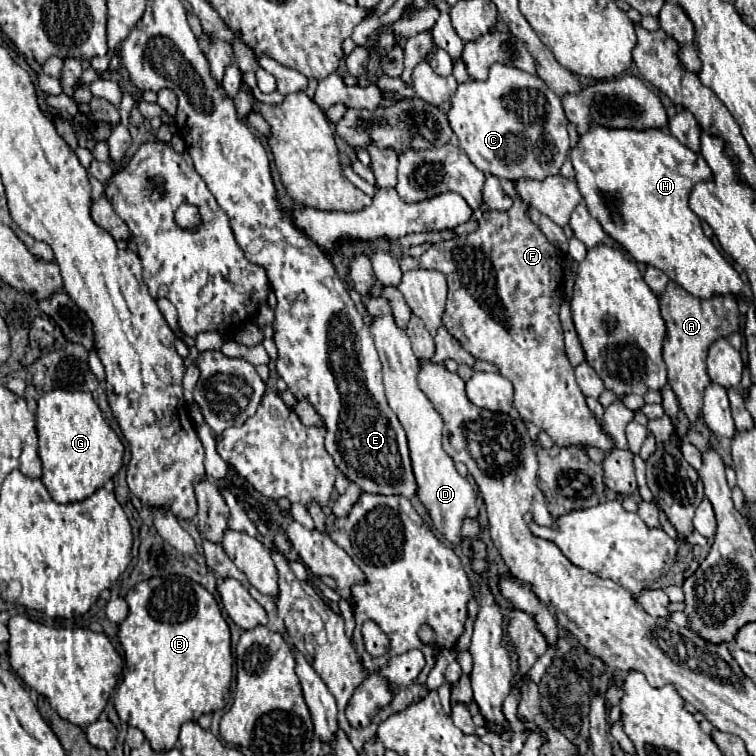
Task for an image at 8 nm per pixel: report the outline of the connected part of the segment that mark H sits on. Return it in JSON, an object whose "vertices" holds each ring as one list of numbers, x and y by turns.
{"vertices":[[591,126,591,130,579,138,577,148,571,150,571,162,577,174,579,192,589,206,589,214,617,244,621,244,629,252,631,258,663,270,673,282,683,286,695,298,705,300,715,294,733,294,743,296,747,302,751,302,751,290,739,278,735,268,713,246,713,242,703,234,701,220,689,208,689,194,693,186,713,178,713,172,701,154,687,150,687,146,683,146,665,130,637,132]]}

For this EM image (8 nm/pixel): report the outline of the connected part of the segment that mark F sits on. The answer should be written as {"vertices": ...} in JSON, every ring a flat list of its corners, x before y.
{"vertices":[[517,200,507,212,485,212,479,220,479,228,467,236,455,236,453,240,433,244,419,258,403,256,401,268,403,272,407,268,435,268,445,276,449,296,443,312,443,326,459,340,463,348,467,348,467,352,471,352,477,360,495,364,499,372,513,382,515,408,523,420,543,428,559,446,597,446,611,452,613,440,601,430,599,420,587,408,585,396,575,382,573,366,563,350,563,330,559,322,559,306,563,302,563,270,557,256,557,248,529,220,527,204]]}

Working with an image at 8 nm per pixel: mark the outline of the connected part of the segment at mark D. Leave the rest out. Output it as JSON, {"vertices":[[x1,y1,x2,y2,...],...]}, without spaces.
{"vertices":[[363,298,363,302,365,302,369,314,373,316,371,334,373,334,381,364,383,364,383,382,385,382,389,406,397,414,401,426,407,432,411,464,413,464,413,474,415,474,415,482,417,482,417,498,427,508,433,528,437,528,451,544,459,546,465,540,461,534,463,520,479,516,477,494,471,488,471,484,463,476,459,476,453,460,441,448,443,418,439,416,439,412,431,406,429,398,417,386,419,362,411,350,411,342,409,342,405,330,401,330,395,324,395,320,391,316,389,302,385,298]]}

